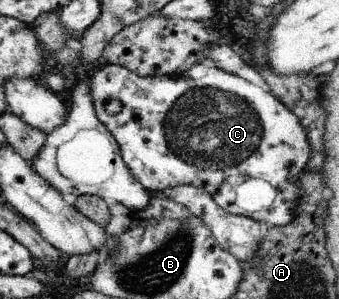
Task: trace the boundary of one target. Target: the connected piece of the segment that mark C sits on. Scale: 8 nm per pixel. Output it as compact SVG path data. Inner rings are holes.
M114 63L97 64L91 69L88 75L88 85L90 85L90 97L97 119L112 133L114 139L118 143L120 155L126 167L135 179L150 193L165 194L170 189L174 189L180 185L192 185L204 188L205 191L216 201L216 205L230 215L242 215L250 217L258 223L268 223L268 225L288 225L294 219L294 211L298 207L298 179L300 175L306 171L308 161L310 161L310 145L308 145L308 137L306 131L302 129L300 121L294 113L288 111L286 107L274 96L270 91L249 83L236 74L230 74L215 65L209 63L196 63L186 71L174 73L174 75L148 75L148 77L140 77L132 71L128 71L122 65L114 65ZM109 100L118 100L121 103L121 111L117 114L109 115L105 106Z

